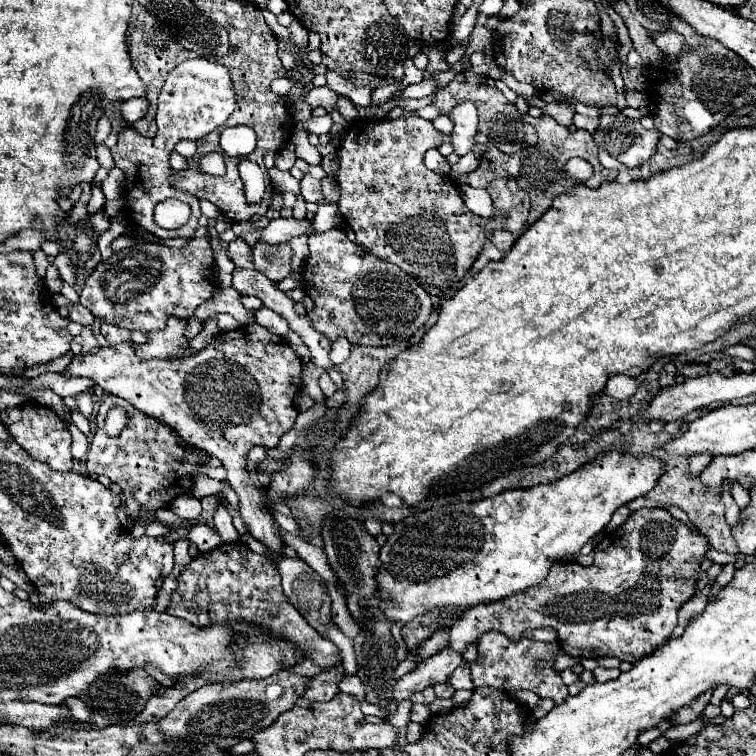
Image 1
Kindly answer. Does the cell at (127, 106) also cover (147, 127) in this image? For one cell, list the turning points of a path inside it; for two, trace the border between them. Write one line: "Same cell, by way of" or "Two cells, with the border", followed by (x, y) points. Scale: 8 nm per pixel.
Two cells, with the border (132, 126), (134, 123), (136, 123), (136, 121), (141, 121), (142, 119), (144, 119), (144, 117), (148, 114), (151, 104)

